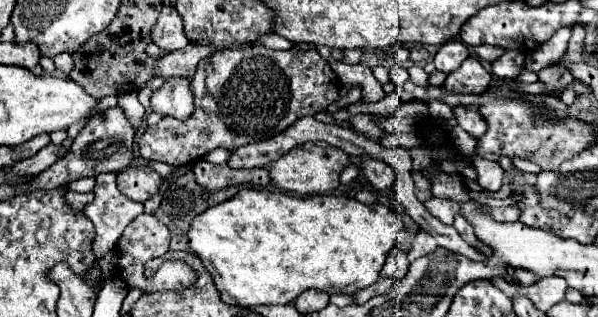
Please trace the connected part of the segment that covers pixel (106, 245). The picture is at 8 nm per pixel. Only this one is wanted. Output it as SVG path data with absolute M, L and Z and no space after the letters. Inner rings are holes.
M106 172L96 178L94 188L94 200L84 206L84 216L92 220L96 228L94 238L94 252L98 254L98 260L116 246L118 238L122 236L124 228L144 212L144 206L126 198L116 188L116 176L118 172Z

